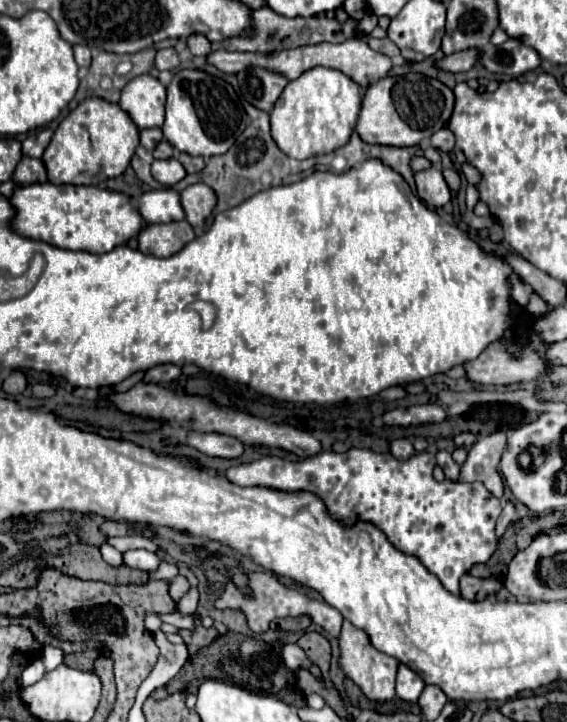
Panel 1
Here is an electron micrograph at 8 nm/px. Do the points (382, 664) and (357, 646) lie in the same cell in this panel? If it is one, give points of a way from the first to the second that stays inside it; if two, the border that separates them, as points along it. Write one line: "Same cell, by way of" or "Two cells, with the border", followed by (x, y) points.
Same cell, by way of (374, 653), (360, 661)

